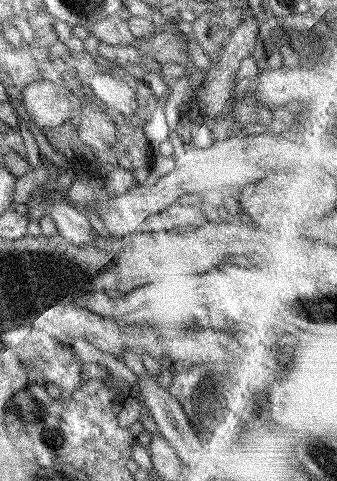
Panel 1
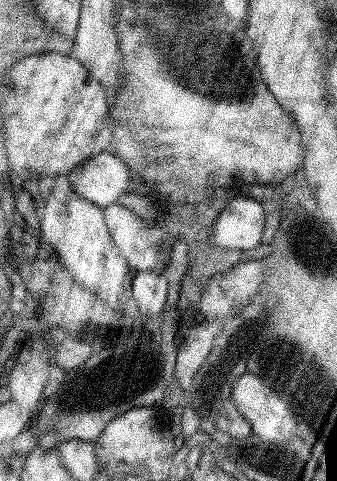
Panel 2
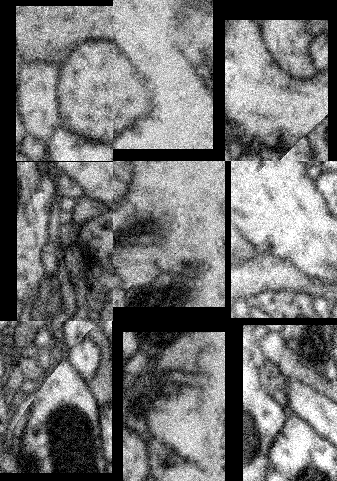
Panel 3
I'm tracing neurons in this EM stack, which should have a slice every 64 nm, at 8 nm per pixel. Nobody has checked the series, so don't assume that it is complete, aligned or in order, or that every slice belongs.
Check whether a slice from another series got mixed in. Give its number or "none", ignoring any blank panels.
1

